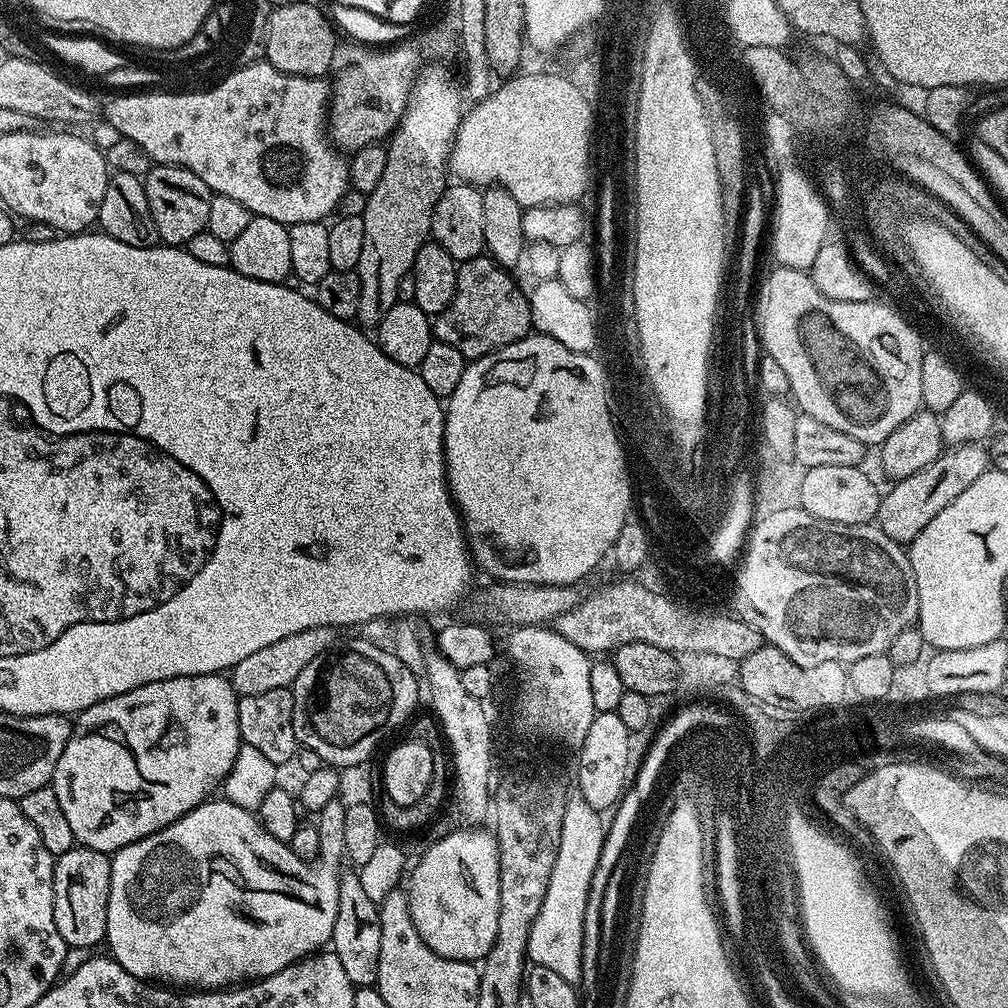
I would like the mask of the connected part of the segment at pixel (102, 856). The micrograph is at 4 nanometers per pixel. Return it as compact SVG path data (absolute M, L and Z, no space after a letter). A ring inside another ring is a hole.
M73 846L66 854L55 857L52 869L54 870L54 922L58 926L58 934L62 934L62 938L72 950L92 948L95 944L103 945L106 934L106 906L110 902L112 861L109 853Z

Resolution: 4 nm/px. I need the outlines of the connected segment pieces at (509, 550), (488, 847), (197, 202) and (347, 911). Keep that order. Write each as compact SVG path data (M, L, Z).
M529 334L521 338L518 342L507 344L505 348L500 348L496 352L486 354L482 358L465 363L462 379L458 382L457 388L452 396L447 397L446 411L444 413L444 465L448 475L448 491L452 493L452 498L456 502L457 509L464 522L464 539L468 542L468 550L472 553L472 558L477 569L480 568L493 581L505 584L570 584L579 585L579 580L583 576L588 576L600 564L600 559L607 557L612 551L614 542L618 538L618 532L622 526L629 521L625 512L616 512L616 498L624 500L624 480L616 480L616 466L608 466L608 424L600 424L600 384L605 375L605 368L600 364L595 355L587 352L575 352L566 350L562 342L554 342L554 338L541 336L539 334Z
M480 826L468 827L472 828L460 828L457 832L452 832L449 836L434 841L421 854L420 861L413 868L411 865L410 875L406 880L406 891L410 918L422 942L426 942L426 946L430 946L434 954L451 960L480 962L488 955L498 938L500 855L498 854L498 842L491 831L483 832Z
M156 164L143 177L146 202L150 206L150 218L158 230L160 240L168 246L187 246L194 234L205 231L210 218L210 202L213 192L206 182L190 170L177 164Z
M341 871L338 890L338 918L330 941L331 951L346 970L346 978L356 988L371 988L378 978L378 950L382 950L382 930L380 929L380 910L377 901L362 890L362 882L355 871Z

